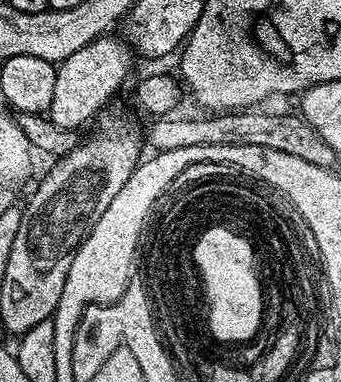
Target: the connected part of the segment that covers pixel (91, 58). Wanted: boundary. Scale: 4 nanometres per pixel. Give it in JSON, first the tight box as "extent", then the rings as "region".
{"extent":[49,38,132,132],"region":[[[111,38],[94,39],[92,43],[85,45],[85,49],[77,49],[73,57],[56,66],[57,82],[53,85],[49,117],[61,129],[78,132],[79,127],[85,126],[91,118],[94,120],[104,110],[102,107],[118,93],[119,86],[126,81],[127,74],[131,71],[132,48],[122,38]]]}

